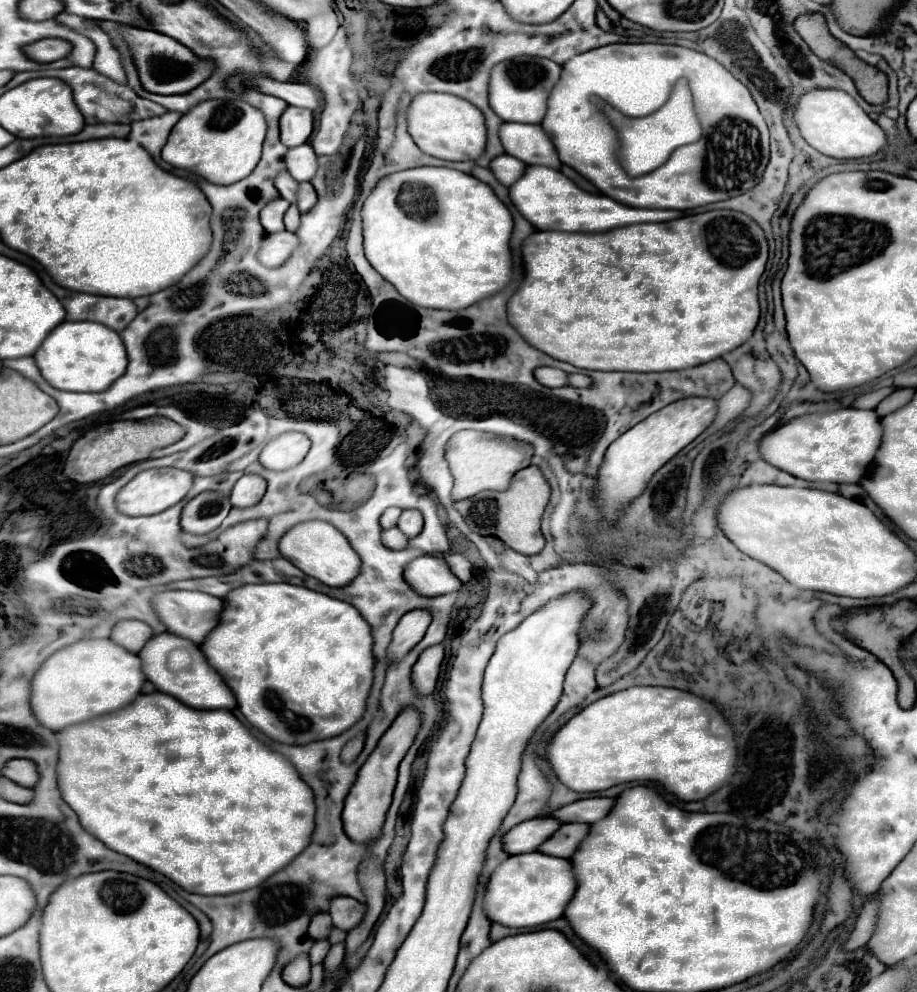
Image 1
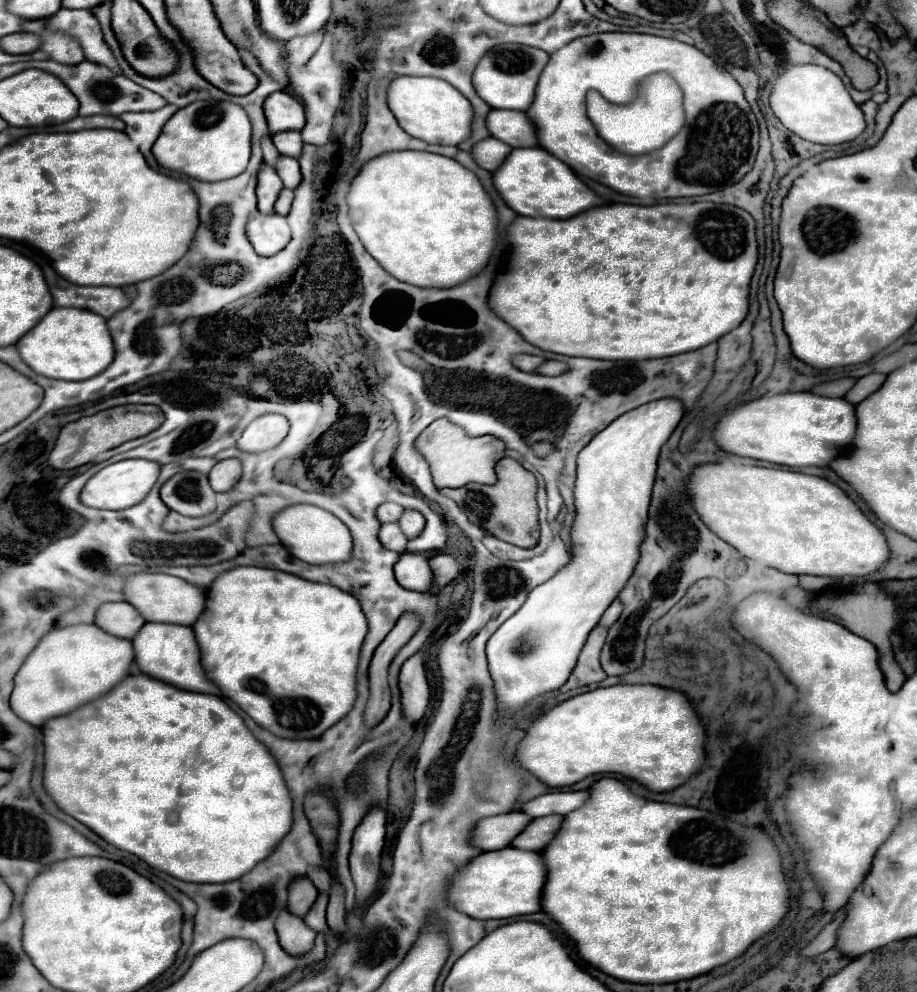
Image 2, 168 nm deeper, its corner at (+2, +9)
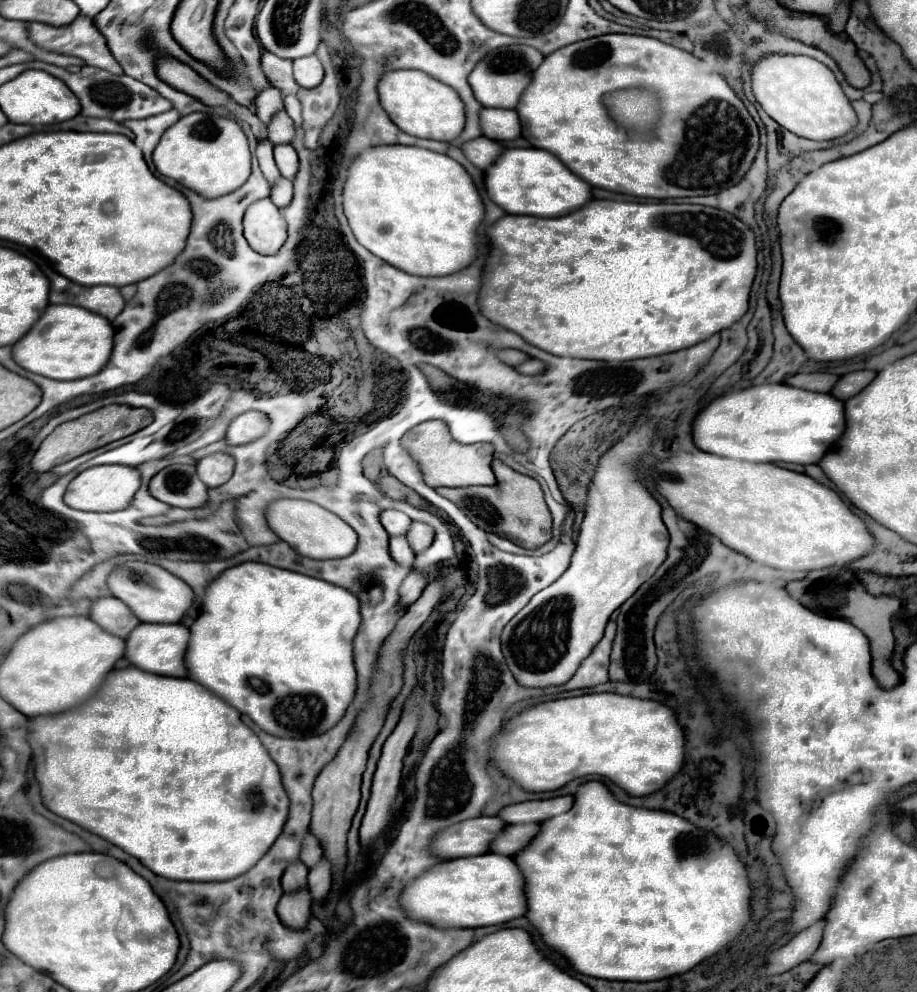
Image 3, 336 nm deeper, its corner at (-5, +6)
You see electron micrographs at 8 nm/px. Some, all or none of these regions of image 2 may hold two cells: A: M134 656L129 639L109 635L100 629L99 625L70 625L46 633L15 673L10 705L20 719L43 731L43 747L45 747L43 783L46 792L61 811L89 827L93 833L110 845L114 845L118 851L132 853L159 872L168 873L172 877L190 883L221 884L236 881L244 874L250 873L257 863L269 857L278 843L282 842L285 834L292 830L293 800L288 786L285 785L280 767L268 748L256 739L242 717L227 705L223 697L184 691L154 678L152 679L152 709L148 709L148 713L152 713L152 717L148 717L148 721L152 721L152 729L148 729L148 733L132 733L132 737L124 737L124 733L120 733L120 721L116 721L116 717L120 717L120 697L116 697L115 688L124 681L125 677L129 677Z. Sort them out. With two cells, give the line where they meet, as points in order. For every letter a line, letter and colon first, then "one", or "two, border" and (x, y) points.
A: two, border (114, 689), (112, 688), (105, 694), (97, 696), (66, 714), (52, 717), (41, 728)

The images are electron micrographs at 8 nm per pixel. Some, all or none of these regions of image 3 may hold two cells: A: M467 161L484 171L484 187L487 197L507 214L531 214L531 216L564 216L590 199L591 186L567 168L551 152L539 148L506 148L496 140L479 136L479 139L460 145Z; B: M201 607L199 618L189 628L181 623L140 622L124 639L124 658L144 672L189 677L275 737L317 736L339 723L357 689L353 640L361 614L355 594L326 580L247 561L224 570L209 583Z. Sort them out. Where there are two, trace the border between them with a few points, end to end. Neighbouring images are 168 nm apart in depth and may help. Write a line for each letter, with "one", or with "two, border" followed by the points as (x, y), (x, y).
A: two, border (504, 149), (498, 158), (484, 171)
B: two, border (188, 628), (189, 638), (186, 643), (184, 657), (188, 676)

